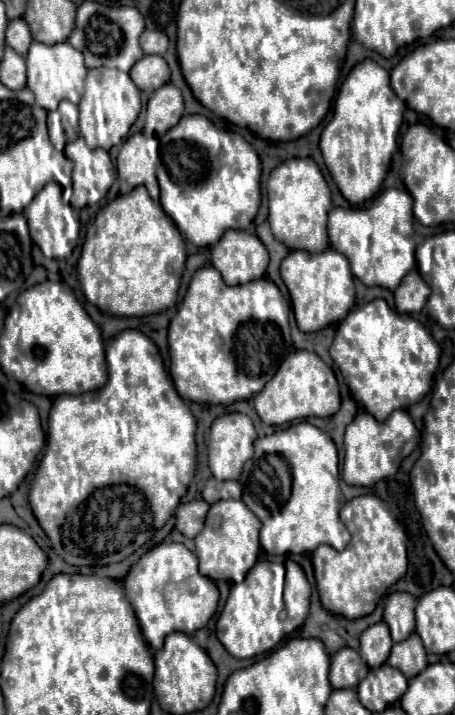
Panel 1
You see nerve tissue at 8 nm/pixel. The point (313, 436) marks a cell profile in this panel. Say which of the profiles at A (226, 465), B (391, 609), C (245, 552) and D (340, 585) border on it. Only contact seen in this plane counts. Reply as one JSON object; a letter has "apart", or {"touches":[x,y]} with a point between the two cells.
{"A":{"touches":[254,447]},"B":"apart","C":{"touches":[259,521]},"D":{"touches":[346,529]}}

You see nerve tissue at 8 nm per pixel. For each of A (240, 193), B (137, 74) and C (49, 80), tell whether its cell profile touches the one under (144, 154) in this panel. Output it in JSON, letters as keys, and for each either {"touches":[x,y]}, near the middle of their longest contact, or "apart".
{"A":{"touches":[156,170]},"B":"apart","C":"apart"}

